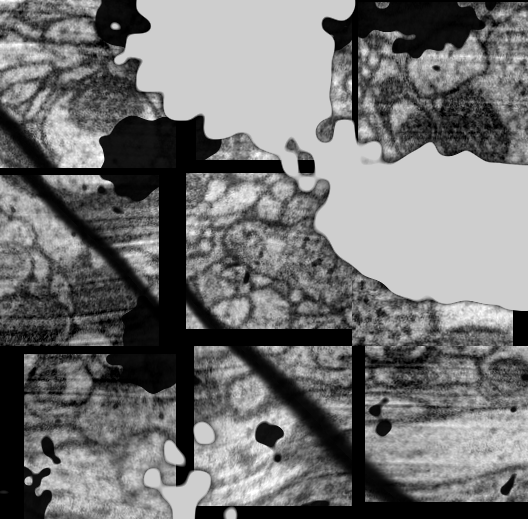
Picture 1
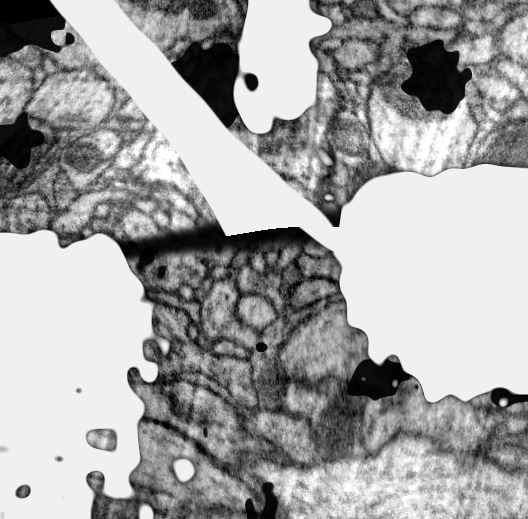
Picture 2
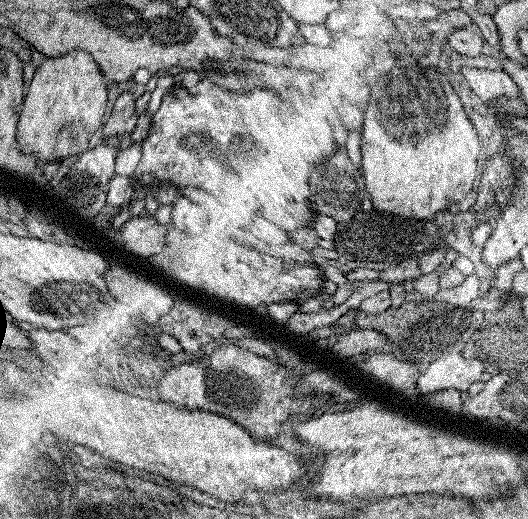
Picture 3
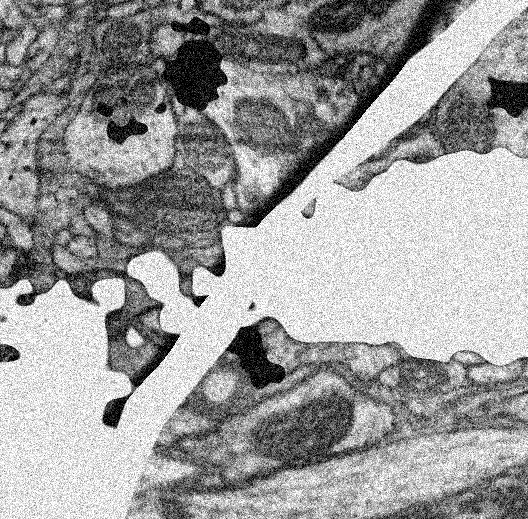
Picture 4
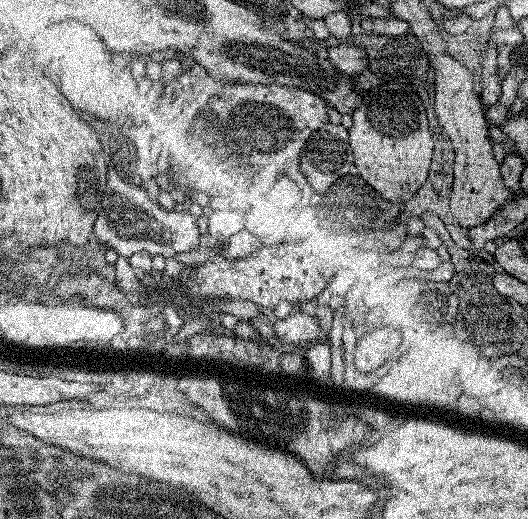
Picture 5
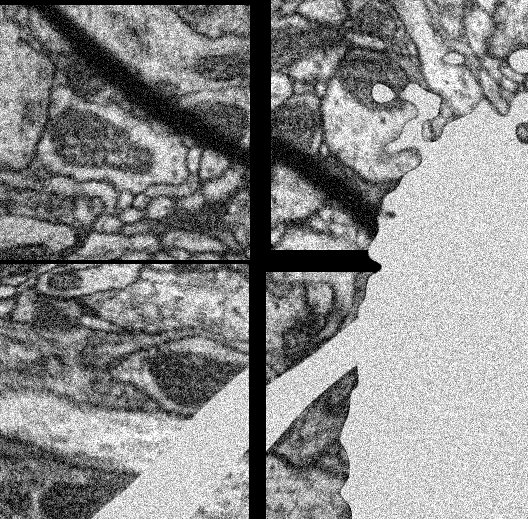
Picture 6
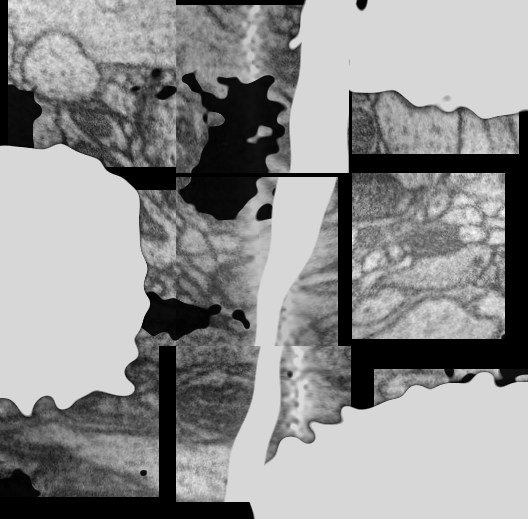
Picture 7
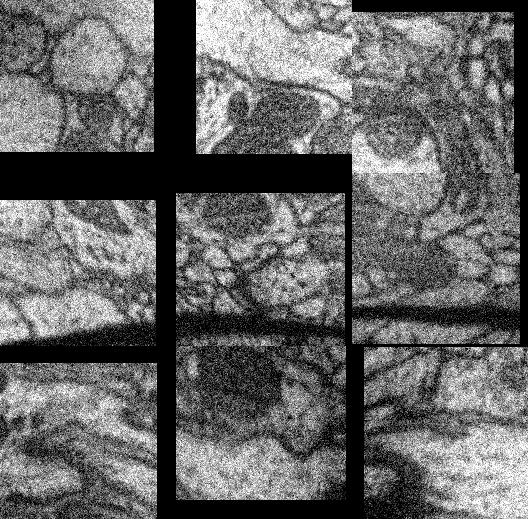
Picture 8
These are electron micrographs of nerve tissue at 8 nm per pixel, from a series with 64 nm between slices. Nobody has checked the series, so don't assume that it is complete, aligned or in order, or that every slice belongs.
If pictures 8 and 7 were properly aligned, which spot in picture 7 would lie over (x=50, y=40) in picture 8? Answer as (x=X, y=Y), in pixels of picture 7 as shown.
(x=22, y=53)

